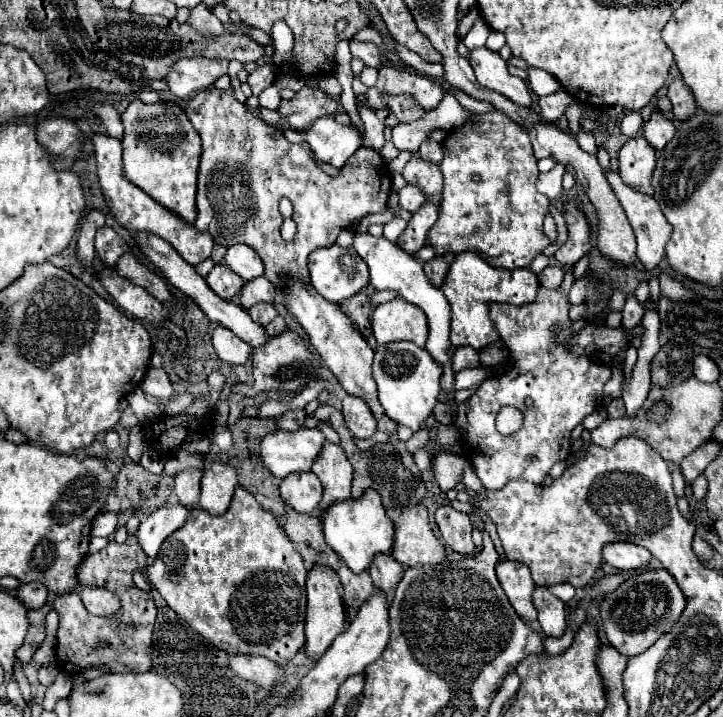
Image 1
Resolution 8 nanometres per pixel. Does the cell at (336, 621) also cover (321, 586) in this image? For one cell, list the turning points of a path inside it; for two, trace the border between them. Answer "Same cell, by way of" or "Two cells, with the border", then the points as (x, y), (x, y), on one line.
Same cell, by way of (334, 602)

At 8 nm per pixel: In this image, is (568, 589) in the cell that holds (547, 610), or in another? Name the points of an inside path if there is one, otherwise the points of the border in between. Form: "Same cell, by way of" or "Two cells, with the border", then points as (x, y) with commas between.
Two cells, with the border (548, 587), (558, 598), (560, 598), (560, 600), (563, 600), (565, 603), (568, 604)

